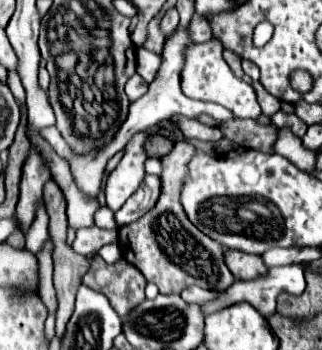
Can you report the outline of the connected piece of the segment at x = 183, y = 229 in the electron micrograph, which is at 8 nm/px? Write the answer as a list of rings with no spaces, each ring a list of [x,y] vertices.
[[[176,142],[166,156],[160,156],[162,174],[160,198],[156,206],[140,220],[118,230],[118,246],[122,250],[122,256],[132,266],[136,266],[148,282],[154,282],[162,294],[180,294],[186,286],[192,284],[224,292],[236,280],[224,262],[224,246],[212,238],[206,238],[206,234],[202,234],[186,218],[182,204],[178,202],[180,184],[186,176],[186,162],[190,154],[194,154],[192,144]]]

